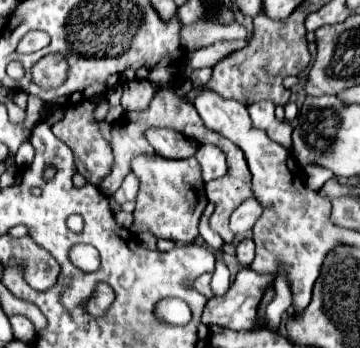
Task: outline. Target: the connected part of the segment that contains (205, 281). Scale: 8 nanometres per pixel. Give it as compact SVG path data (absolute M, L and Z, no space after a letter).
M204 273L198 278L196 278L193 282L191 282L191 286L193 290L197 290L197 292L201 292L201 294L205 294L207 298L211 298L213 294L211 294L211 274Z

